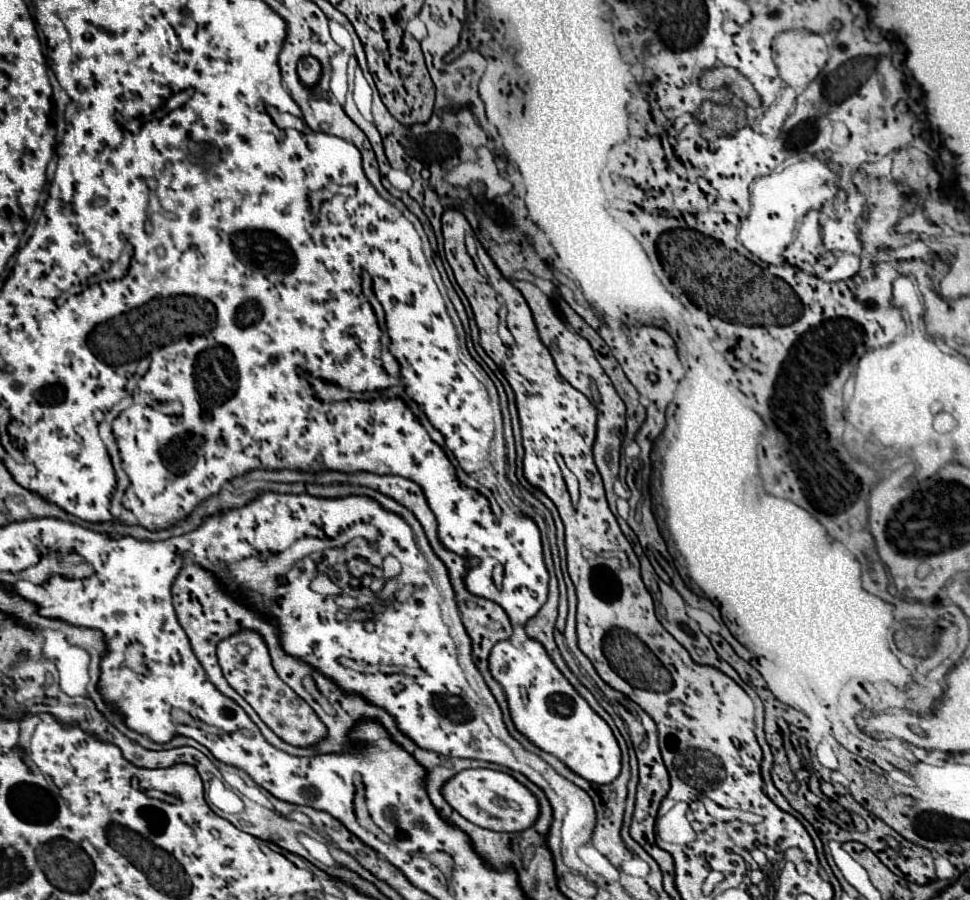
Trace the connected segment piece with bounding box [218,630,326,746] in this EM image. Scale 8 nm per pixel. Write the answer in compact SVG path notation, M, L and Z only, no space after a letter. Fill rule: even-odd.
M240 630L238 634L224 638L218 644L218 660L228 684L256 710L262 722L284 742L292 746L310 746L326 736L326 726L318 720L314 710L296 692L292 692L290 686L286 686L278 678L278 674L274 674L266 642L260 634L254 634L254 630ZM242 642L250 646L250 654L246 656L240 656L236 650L236 646Z

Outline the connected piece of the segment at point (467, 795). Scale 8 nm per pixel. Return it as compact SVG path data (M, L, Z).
M478 768L478 770L462 770L454 778L450 778L444 788L446 802L468 822L494 830L494 832L522 832L526 826L534 826L534 818L538 818L538 800L536 796L512 778L506 772Z

